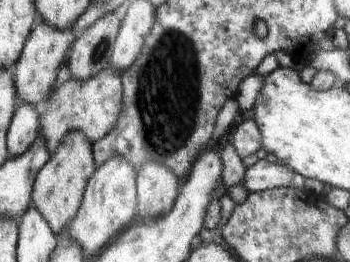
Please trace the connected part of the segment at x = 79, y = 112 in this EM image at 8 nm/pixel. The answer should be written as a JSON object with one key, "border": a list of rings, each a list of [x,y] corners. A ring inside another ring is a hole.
{"border":[[[107,67],[91,79],[69,79],[53,89],[51,95],[47,97],[45,111],[40,114],[38,131],[43,135],[42,138],[45,140],[50,156],[54,155],[58,143],[66,136],[66,133],[81,130],[94,145],[118,125],[122,102],[121,73],[123,72]]]}

